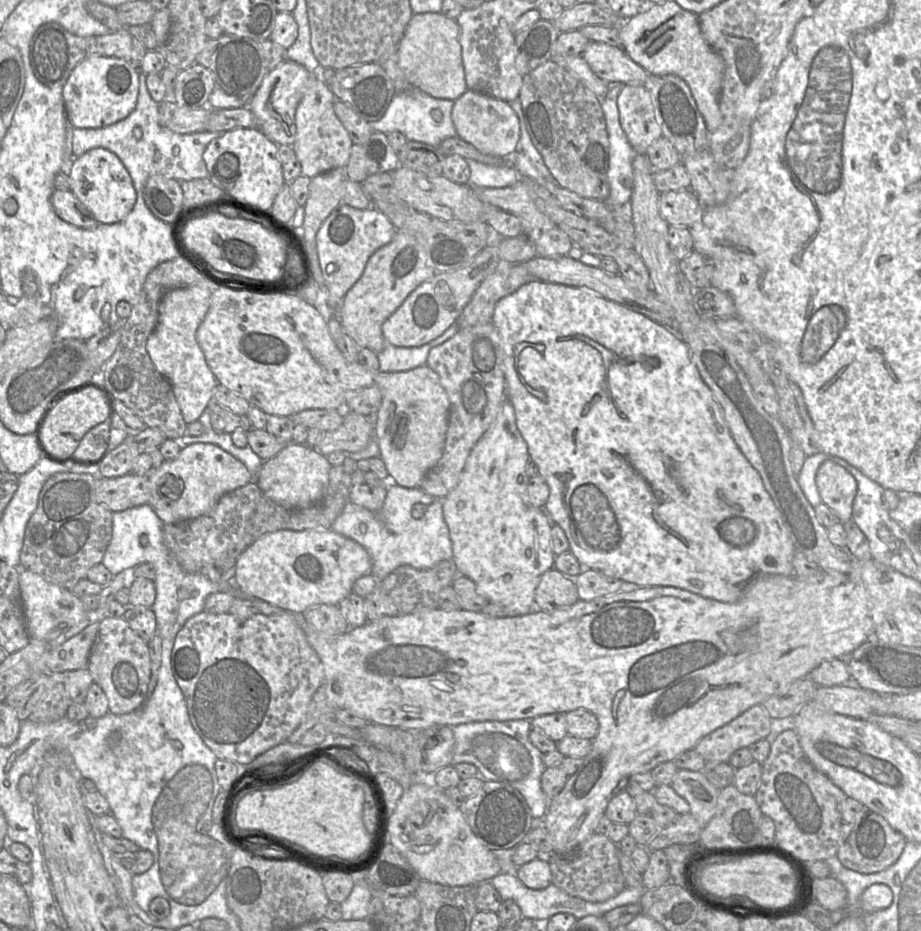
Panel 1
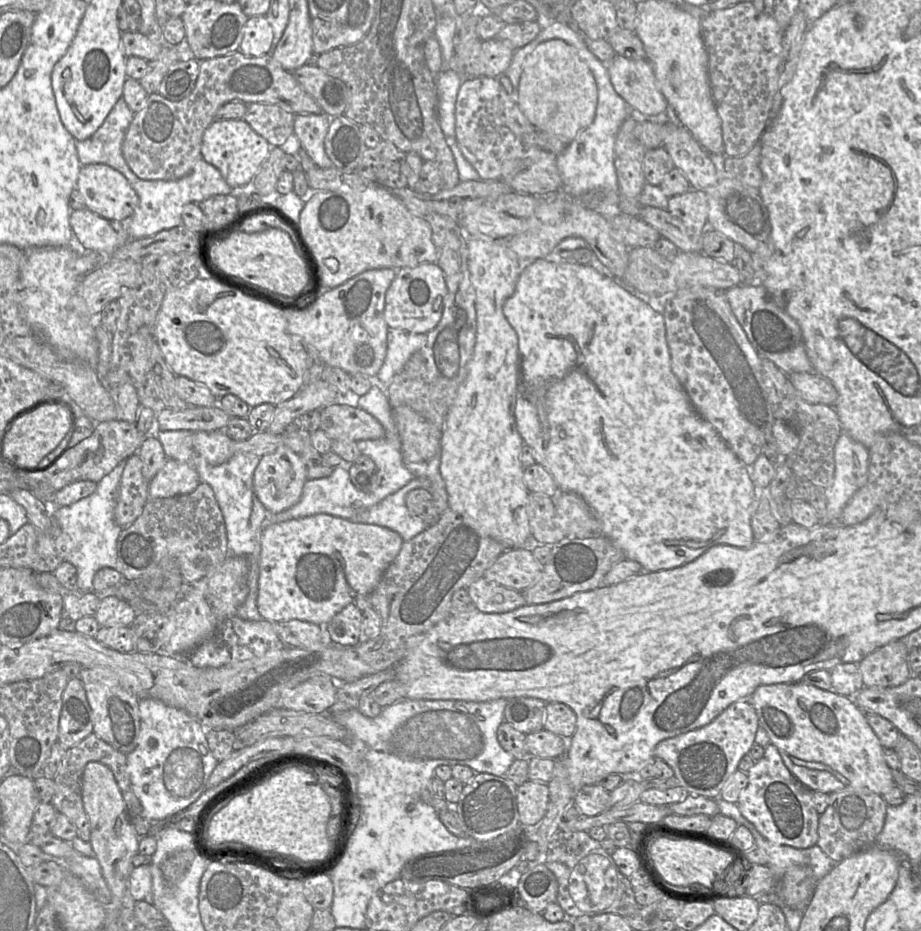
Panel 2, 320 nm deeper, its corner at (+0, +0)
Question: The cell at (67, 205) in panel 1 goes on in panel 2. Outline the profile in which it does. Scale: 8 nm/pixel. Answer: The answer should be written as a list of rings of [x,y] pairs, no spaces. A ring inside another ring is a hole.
[[[87,208],[71,210],[69,223],[83,251],[111,255],[130,240],[127,226],[117,220],[105,219]]]

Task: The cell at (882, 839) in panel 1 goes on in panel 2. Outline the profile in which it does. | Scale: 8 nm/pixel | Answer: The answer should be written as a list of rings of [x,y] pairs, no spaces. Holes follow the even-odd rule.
[[[845,789],[829,794],[829,805],[819,816],[816,845],[835,863],[876,846],[884,827],[888,806],[881,795],[868,789]]]

